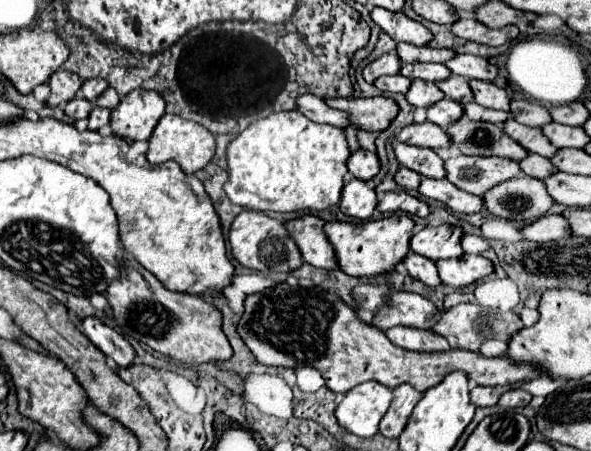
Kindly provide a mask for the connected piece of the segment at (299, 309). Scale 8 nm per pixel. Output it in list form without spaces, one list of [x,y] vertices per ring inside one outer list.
[[[284,282],[260,294],[248,296],[244,306],[246,312],[238,324],[238,332],[260,364],[284,368],[308,364],[322,374],[332,392],[348,392],[368,380],[376,380],[386,388],[410,384],[414,390],[426,392],[454,370],[466,372],[478,386],[504,386],[546,376],[546,372],[538,368],[534,370],[532,364],[512,364],[512,360],[506,356],[486,358],[478,352],[458,348],[430,354],[402,350],[394,346],[378,328],[362,324],[352,308],[348,308],[344,302],[336,302],[336,298],[320,286],[300,288]]]

